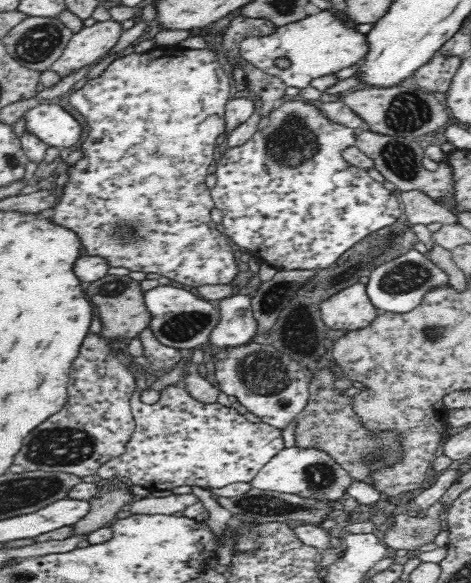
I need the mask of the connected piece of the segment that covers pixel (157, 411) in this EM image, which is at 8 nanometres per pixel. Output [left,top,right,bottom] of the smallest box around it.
[96,383,285,494]

